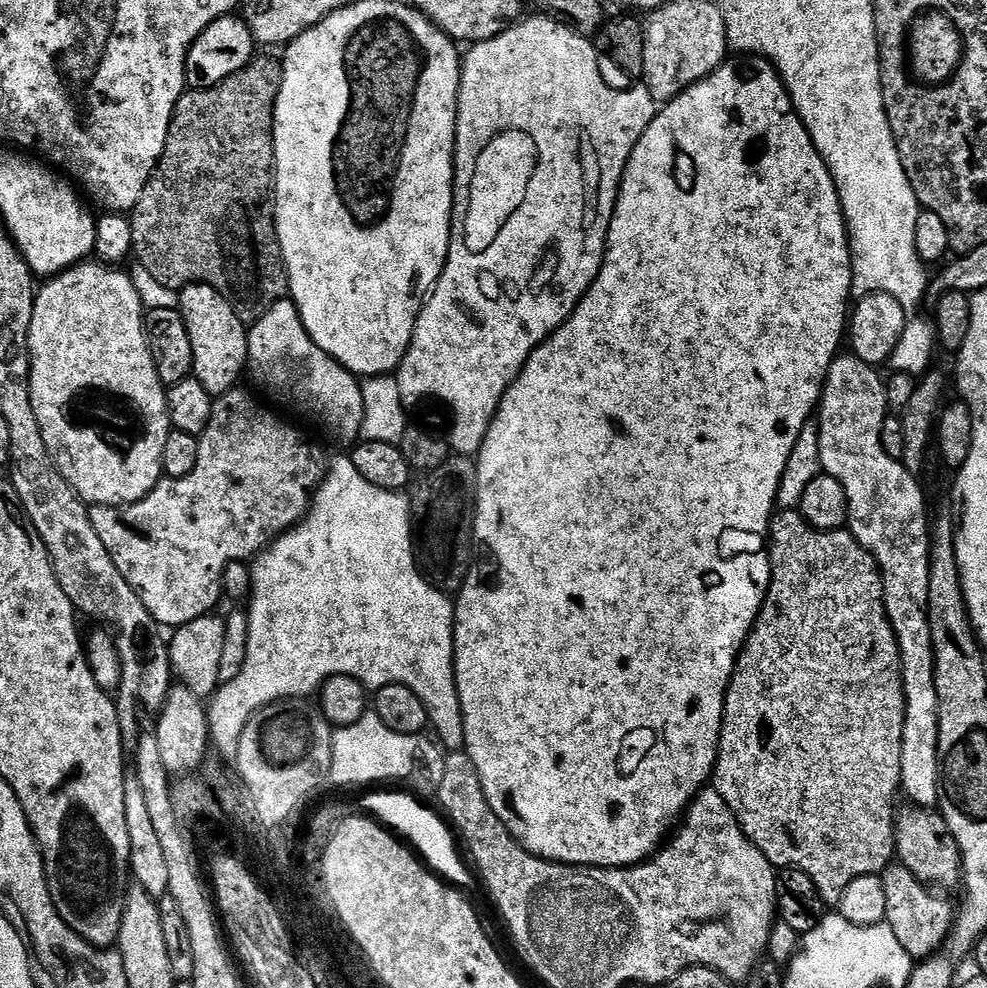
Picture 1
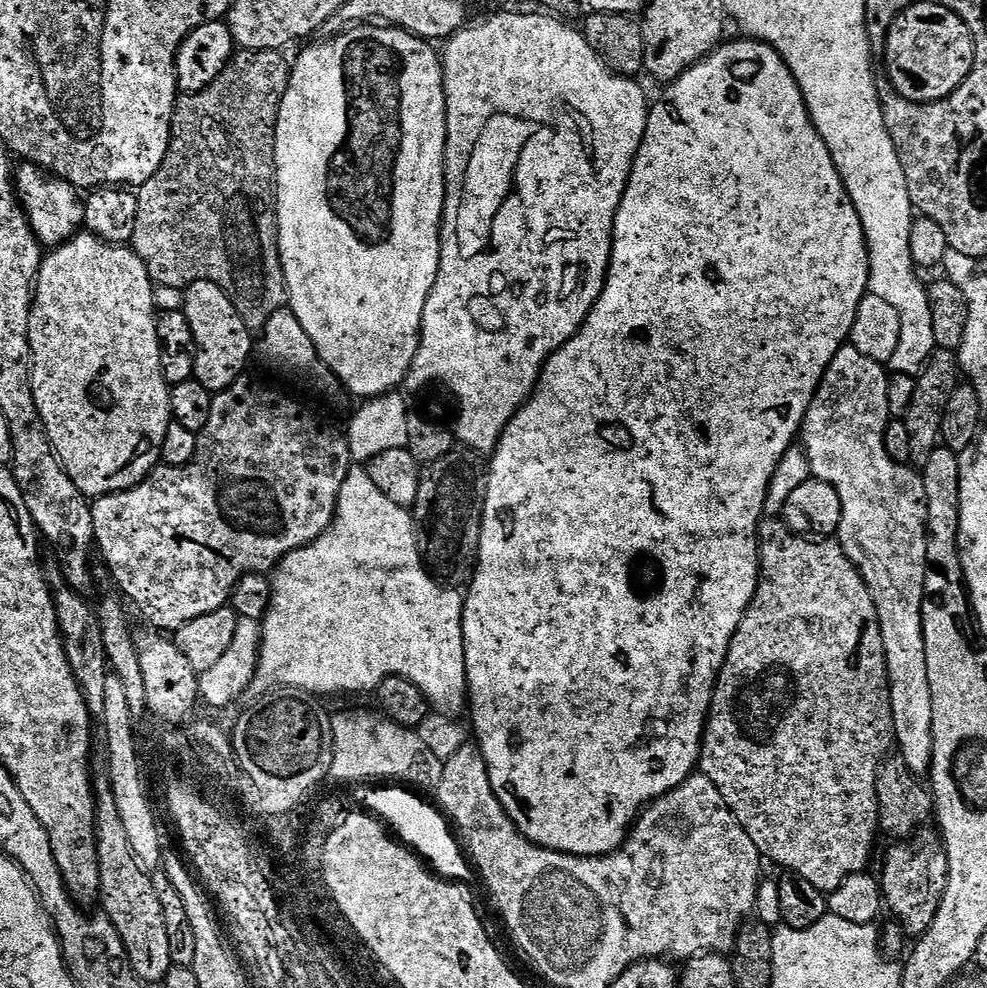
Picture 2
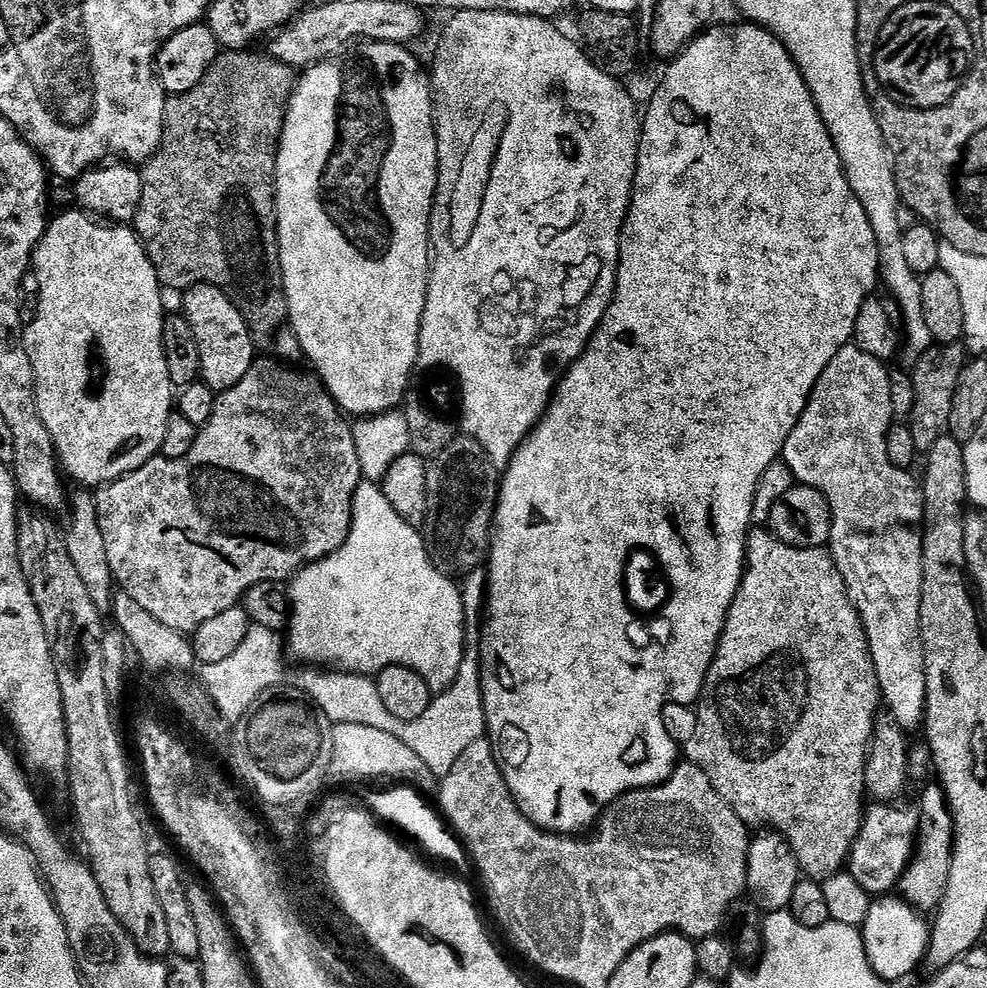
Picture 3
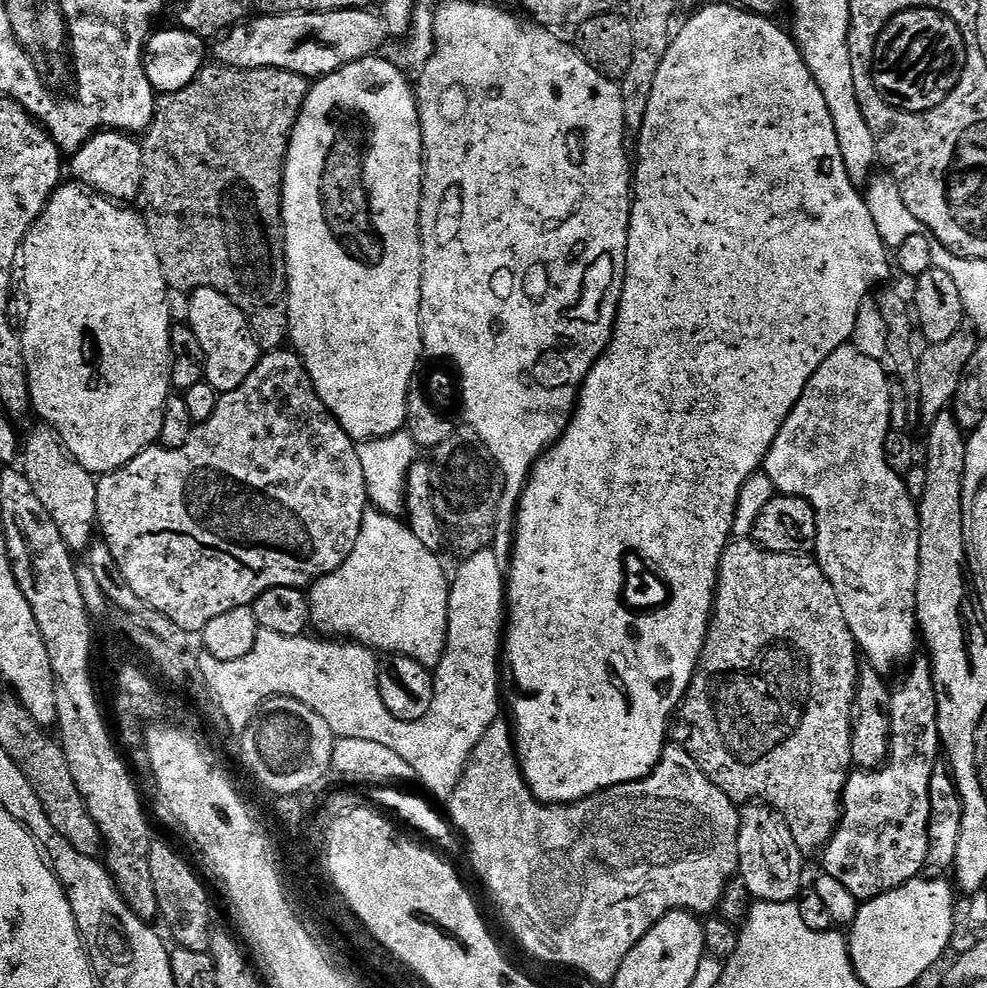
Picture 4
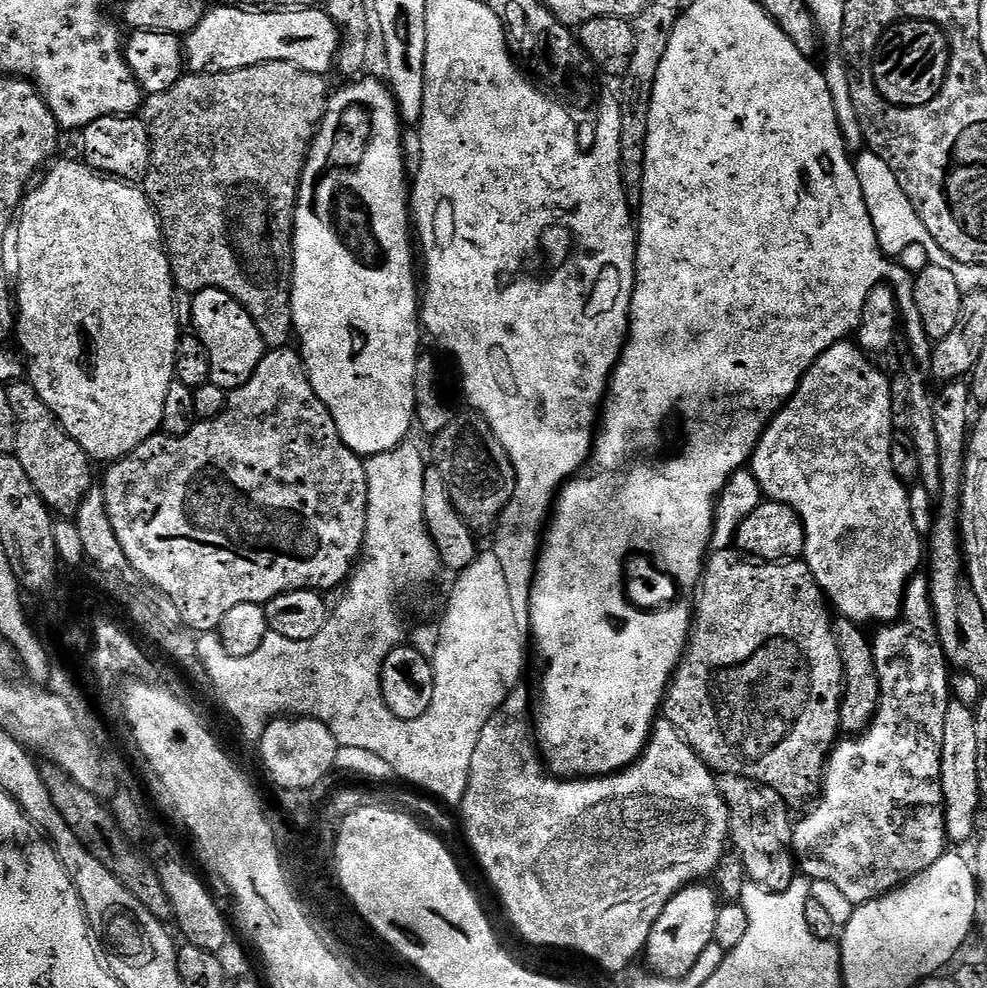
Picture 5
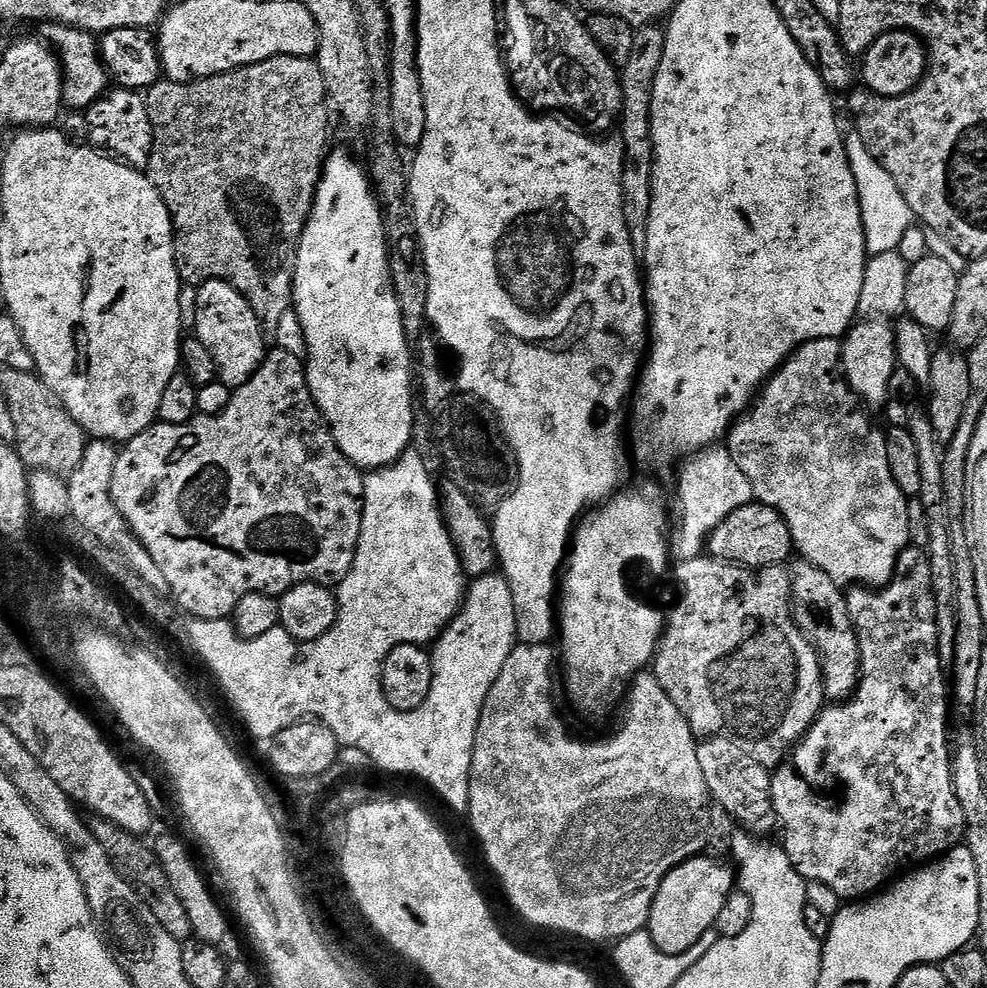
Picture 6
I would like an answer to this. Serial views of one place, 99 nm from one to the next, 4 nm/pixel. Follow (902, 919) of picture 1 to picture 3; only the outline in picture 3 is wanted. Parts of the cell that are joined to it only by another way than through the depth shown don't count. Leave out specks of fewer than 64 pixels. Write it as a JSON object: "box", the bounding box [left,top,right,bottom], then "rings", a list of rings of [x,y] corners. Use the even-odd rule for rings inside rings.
{"box":[898,782,954,914],"rings":[[[932,782],[920,792],[920,824],[916,827],[916,851],[906,866],[898,885],[899,895],[905,904],[921,914],[935,913],[946,894],[946,882],[950,882],[950,862],[954,846],[954,822],[948,799],[939,783]]]}

